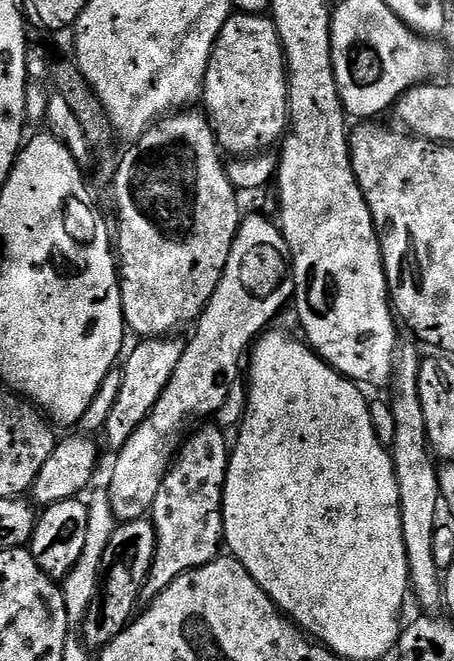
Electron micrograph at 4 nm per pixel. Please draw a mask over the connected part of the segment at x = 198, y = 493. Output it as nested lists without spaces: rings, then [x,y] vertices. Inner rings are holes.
[[[219,426],[200,428],[179,445],[158,498],[154,498],[150,519],[156,531],[156,553],[142,593],[151,602],[162,595],[182,574],[191,568],[217,559],[224,544],[224,480],[228,477],[230,440]],[[188,440],[188,441],[187,441]],[[221,548],[221,549],[220,549]]]

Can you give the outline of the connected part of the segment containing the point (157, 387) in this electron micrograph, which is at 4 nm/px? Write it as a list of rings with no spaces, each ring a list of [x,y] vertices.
[[[157,336],[155,338],[144,338],[139,341],[140,345],[137,346],[136,349],[133,350],[132,353],[129,351],[127,353],[126,359],[123,361],[122,364],[122,371],[120,372],[120,377],[122,378],[122,386],[118,390],[118,398],[114,398],[114,410],[110,410],[110,418],[106,418],[106,422],[104,423],[103,429],[102,429],[102,436],[105,436],[106,439],[108,439],[108,444],[110,447],[112,447],[112,450],[118,450],[121,448],[125,442],[130,438],[130,434],[134,434],[134,430],[138,430],[138,426],[142,426],[142,422],[146,417],[150,414],[150,410],[153,408],[154,405],[158,402],[158,398],[162,394],[162,390],[166,390],[166,386],[170,382],[170,378],[174,378],[174,370],[178,370],[178,362],[182,358],[182,354],[184,353],[184,345],[185,341],[183,339],[181,340],[172,340],[176,338],[169,338],[168,336]]]

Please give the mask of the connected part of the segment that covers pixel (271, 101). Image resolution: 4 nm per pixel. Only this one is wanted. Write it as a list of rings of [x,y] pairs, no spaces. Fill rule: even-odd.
[[[237,11],[228,21],[212,48],[212,57],[206,70],[202,104],[206,109],[208,123],[216,133],[216,143],[225,153],[256,154],[268,150],[272,143],[285,135],[290,124],[288,114],[288,66],[284,59],[284,47],[276,29],[276,23],[267,15]]]

